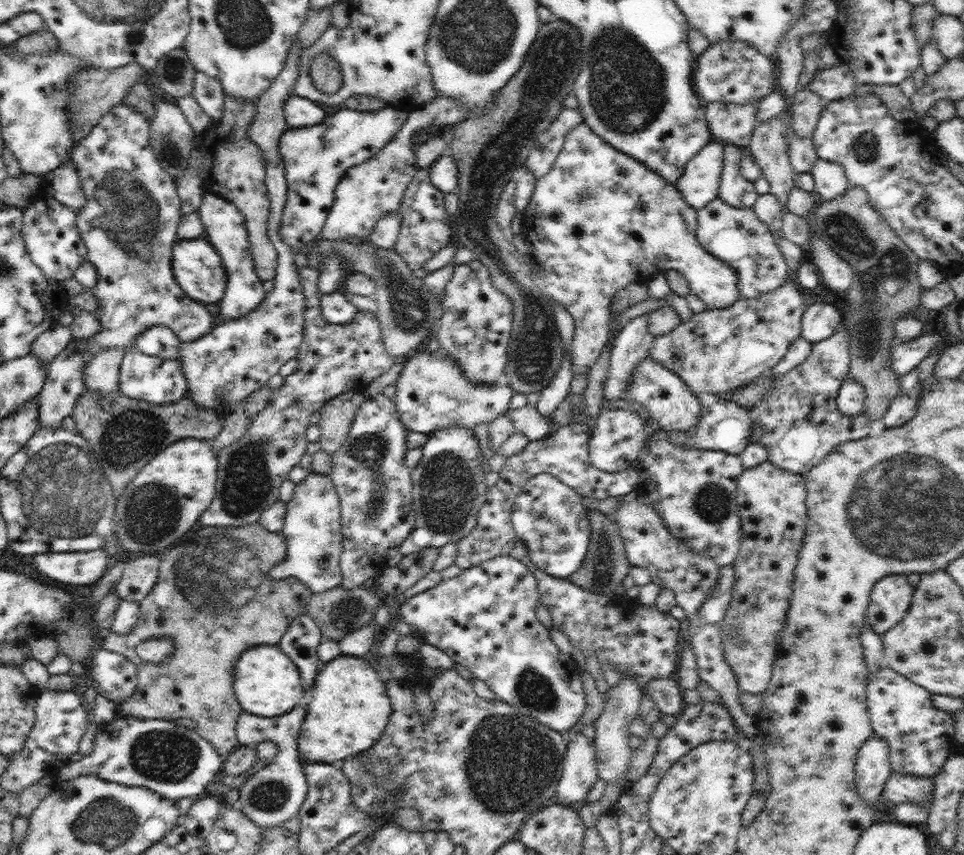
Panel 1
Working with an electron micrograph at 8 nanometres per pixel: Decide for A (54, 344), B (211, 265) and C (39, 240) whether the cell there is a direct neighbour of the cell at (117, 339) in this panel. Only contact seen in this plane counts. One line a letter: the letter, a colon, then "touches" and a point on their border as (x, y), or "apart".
A: touches (58, 353)
B: touches (177, 281)
C: touches (81, 236)

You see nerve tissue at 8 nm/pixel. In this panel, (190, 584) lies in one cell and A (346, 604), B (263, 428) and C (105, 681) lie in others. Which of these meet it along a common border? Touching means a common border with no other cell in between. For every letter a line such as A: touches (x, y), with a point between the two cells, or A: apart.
A: touches (308, 602)
B: touches (229, 525)
C: touches (132, 662)

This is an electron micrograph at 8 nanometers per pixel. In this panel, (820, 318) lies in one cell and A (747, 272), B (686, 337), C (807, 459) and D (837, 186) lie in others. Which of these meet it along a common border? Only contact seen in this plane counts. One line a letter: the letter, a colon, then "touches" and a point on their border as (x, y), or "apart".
A: apart
B: touches (800, 319)
C: touches (826, 338)
D: apart

